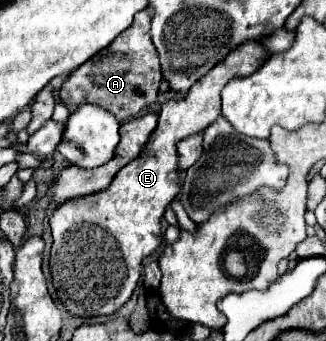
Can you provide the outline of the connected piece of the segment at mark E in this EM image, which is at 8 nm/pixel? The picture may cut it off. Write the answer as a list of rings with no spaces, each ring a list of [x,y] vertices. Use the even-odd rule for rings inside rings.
[[[246,42],[234,52],[230,52],[220,64],[216,64],[206,76],[202,76],[184,98],[172,98],[162,104],[158,126],[148,138],[148,146],[140,152],[138,158],[128,162],[112,180],[112,184],[102,190],[82,198],[74,198],[58,206],[50,216],[50,230],[52,230],[52,250],[50,250],[50,274],[52,284],[60,302],[64,304],[66,312],[80,318],[94,318],[94,316],[108,316],[122,308],[142,274],[142,260],[150,256],[162,242],[162,214],[166,206],[176,198],[180,192],[178,186],[178,164],[176,164],[176,144],[192,134],[202,132],[208,124],[212,124],[220,116],[220,92],[222,88],[236,76],[250,76],[254,70],[260,68],[262,60],[266,58],[268,50],[258,46],[256,42]]]

